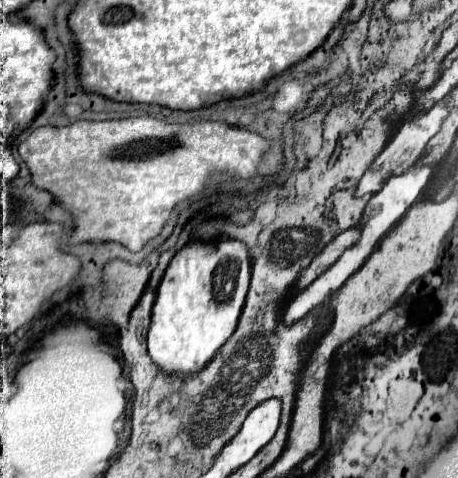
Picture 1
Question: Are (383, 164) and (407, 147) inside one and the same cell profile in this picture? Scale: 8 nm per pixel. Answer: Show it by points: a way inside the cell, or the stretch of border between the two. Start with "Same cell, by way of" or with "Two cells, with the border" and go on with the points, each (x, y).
Same cell, by way of (391, 151)

